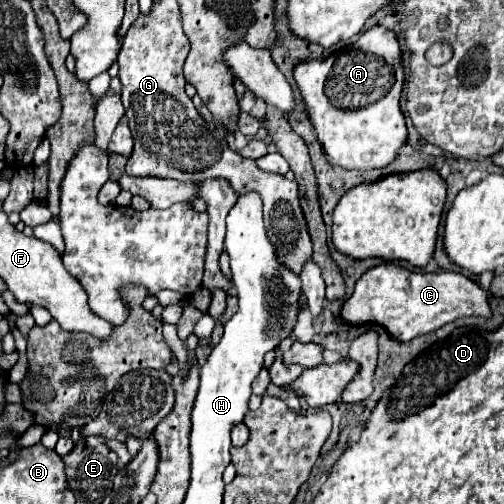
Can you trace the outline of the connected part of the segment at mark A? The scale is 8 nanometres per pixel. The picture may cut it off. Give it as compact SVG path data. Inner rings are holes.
M372 26L354 44L332 52L324 60L308 60L294 68L294 80L304 96L306 112L316 128L330 164L344 170L372 170L388 166L408 140L406 120L400 110L400 96L404 88L404 62L398 38L384 26Z

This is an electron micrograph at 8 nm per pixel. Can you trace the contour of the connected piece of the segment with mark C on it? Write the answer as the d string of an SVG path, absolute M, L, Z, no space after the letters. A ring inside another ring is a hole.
M380 264L368 270L354 288L354 294L342 306L342 318L348 324L380 324L394 340L412 340L422 334L436 332L448 322L468 316L492 316L490 292L478 282L458 272L422 274L410 272L396 264Z

